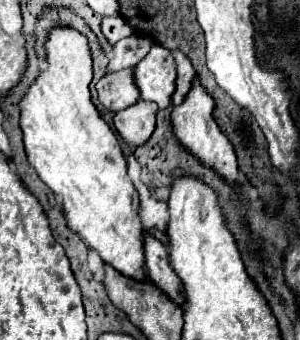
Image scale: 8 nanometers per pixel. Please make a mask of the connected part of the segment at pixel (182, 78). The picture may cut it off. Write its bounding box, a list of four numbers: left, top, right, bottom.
[172,51,196,105]

